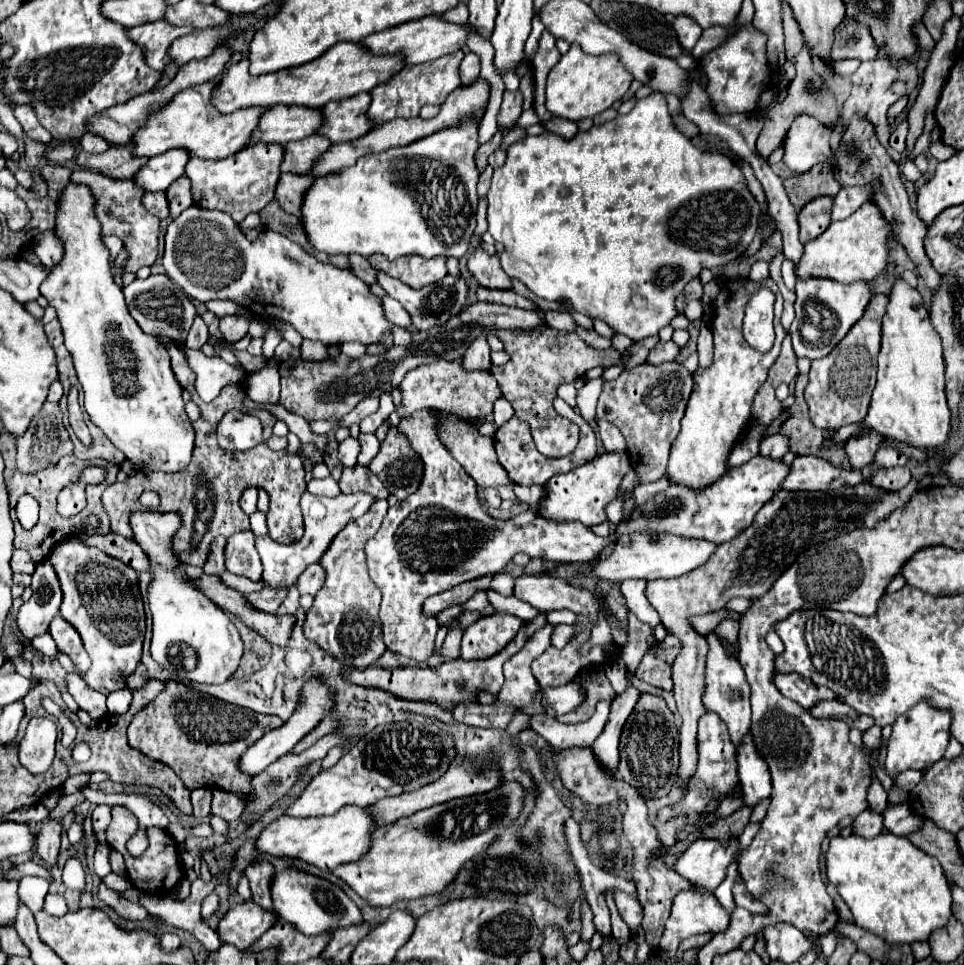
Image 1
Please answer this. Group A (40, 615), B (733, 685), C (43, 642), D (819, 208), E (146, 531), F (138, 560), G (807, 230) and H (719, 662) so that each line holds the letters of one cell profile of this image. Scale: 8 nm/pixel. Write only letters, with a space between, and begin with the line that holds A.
A
B H
C
D G
E
F

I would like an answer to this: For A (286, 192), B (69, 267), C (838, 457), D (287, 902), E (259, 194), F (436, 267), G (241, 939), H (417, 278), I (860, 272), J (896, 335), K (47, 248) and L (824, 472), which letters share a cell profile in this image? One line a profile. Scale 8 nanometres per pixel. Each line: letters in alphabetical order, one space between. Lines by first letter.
A
B
C
D
E
F H
G
I
J
K
L

